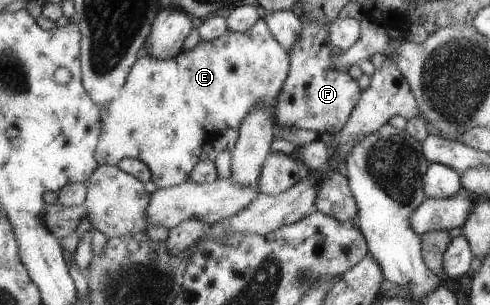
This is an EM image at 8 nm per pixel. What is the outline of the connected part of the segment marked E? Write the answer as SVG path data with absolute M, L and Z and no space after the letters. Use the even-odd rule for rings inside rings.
M259 19L259 22L255 24L251 30L247 30L247 32L233 32L233 30L229 29L223 36L215 40L211 40L211 42L202 41L199 45L195 46L193 50L183 50L179 55L167 60L157 60L147 54L137 60L133 66L128 80L121 90L121 94L119 94L113 102L109 102L107 106L102 107L101 136L99 136L99 144L97 144L95 158L97 158L97 162L99 162L100 165L117 165L121 160L127 157L145 161L145 164L148 164L149 168L152 169L152 182L159 189L183 184L191 179L193 169L200 163L199 160L201 160L201 154L203 154L203 146L205 146L205 142L207 142L207 136L211 136L211 133L225 132L225 126L239 130L241 122L245 120L245 116L247 116L253 108L267 106L267 108L273 108L275 110L275 104L277 104L281 90L283 90L283 84L285 84L285 80L288 79L289 72L291 72L291 66L290 51L277 40L276 36L271 32L269 25L265 22L265 19ZM211 120L213 120L213 124L217 124L217 128L213 128L213 132L209 132L209 124L207 124L207 122L211 122Z

